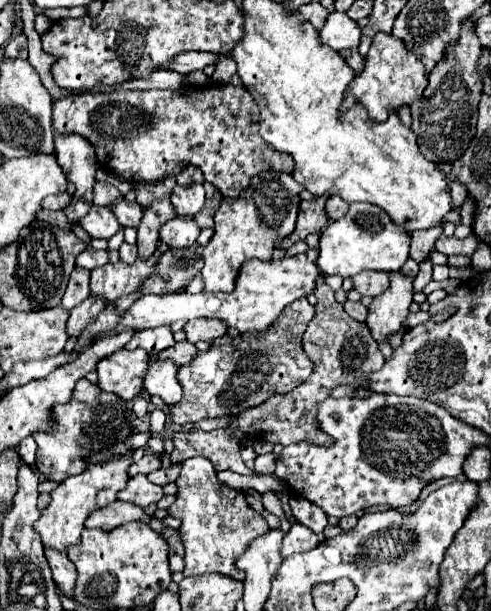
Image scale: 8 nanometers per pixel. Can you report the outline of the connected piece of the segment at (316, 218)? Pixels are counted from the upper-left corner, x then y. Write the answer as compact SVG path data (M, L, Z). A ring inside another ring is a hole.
M322 195L322 197L314 197L310 201L302 201L300 203L300 213L298 213L298 221L296 221L296 229L292 231L290 237L286 237L280 247L282 249L290 249L294 243L298 241L304 241L310 233L316 233L320 231L328 217L324 213L324 203L326 203L328 195Z

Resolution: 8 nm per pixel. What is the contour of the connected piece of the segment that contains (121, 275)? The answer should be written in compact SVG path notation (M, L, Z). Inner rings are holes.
M160 241L156 253L148 261L138 259L138 263L134 265L118 261L118 263L108 263L104 267L96 267L92 271L90 295L104 297L106 301L116 301L118 297L136 293L136 289L140 289L140 285L144 285L144 281L154 273L166 249L168 245Z

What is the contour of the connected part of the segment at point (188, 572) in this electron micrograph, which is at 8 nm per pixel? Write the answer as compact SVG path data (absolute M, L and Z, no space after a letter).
M192 457L184 461L176 485L176 501L168 507L168 515L182 521L178 531L186 547L184 577L222 573L242 581L244 571L236 567L236 559L240 557L240 553L244 553L244 547L248 547L256 537L268 533L270 527L266 519L248 505L244 491L220 483L214 465L204 457Z

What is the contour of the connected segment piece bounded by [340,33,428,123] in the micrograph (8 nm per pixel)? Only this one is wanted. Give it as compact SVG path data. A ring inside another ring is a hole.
M376 33L370 45L370 51L366 55L366 67L348 85L340 113L346 113L350 107L360 103L366 107L372 121L382 123L388 119L390 111L398 113L400 107L412 105L412 101L418 101L420 93L424 93L426 89L426 81L428 77L426 77L424 65L404 47L400 39L386 33Z

